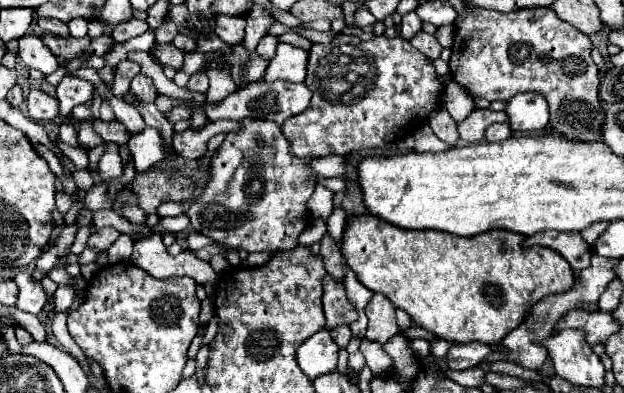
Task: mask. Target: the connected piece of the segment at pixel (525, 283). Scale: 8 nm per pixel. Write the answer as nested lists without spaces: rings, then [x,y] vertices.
[[[364,214],[360,218],[354,218],[348,222],[346,230],[344,230],[344,238],[342,238],[342,256],[344,256],[344,262],[346,266],[350,266],[354,270],[354,274],[358,276],[358,280],[370,288],[372,292],[380,292],[384,294],[396,308],[402,308],[416,326],[420,328],[426,328],[428,332],[432,332],[434,336],[442,338],[442,340],[448,340],[448,342],[458,342],[458,344],[468,344],[468,342],[480,342],[480,344],[488,344],[488,346],[496,346],[510,330],[514,330],[516,326],[520,326],[524,322],[524,316],[532,310],[532,306],[536,302],[540,302],[542,298],[546,296],[552,296],[552,294],[562,294],[566,290],[572,288],[574,284],[574,272],[570,268],[570,264],[566,264],[566,260],[562,260],[554,250],[550,248],[528,248],[528,250],[522,250],[522,242],[524,242],[524,236],[518,236],[514,232],[484,232],[482,236],[472,236],[472,238],[462,238],[462,236],[450,236],[446,232],[410,232],[410,230],[400,230],[400,228],[394,228],[392,224],[386,224],[384,220],[378,220],[376,216],[370,216],[370,214]]]

